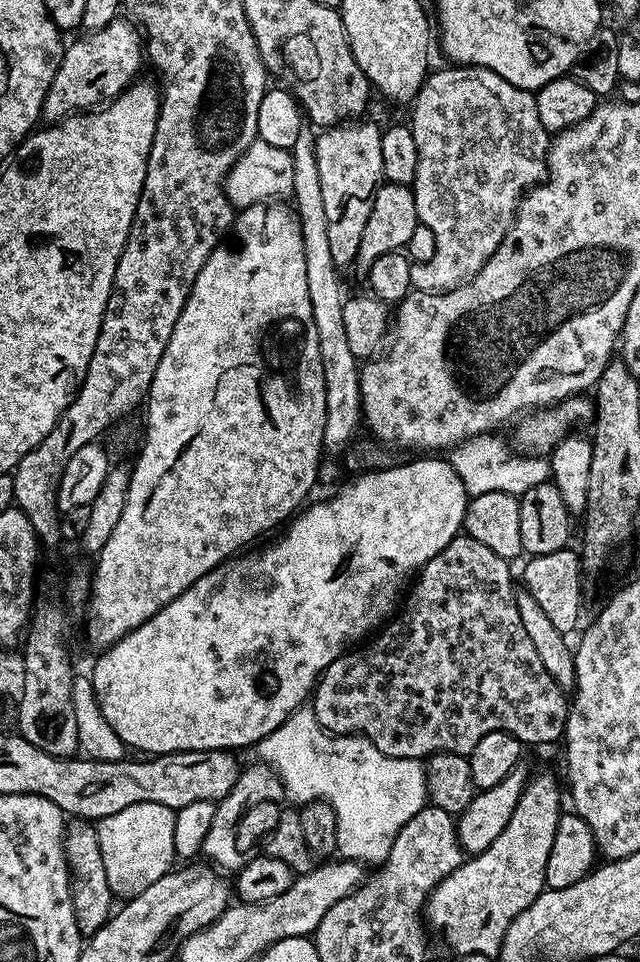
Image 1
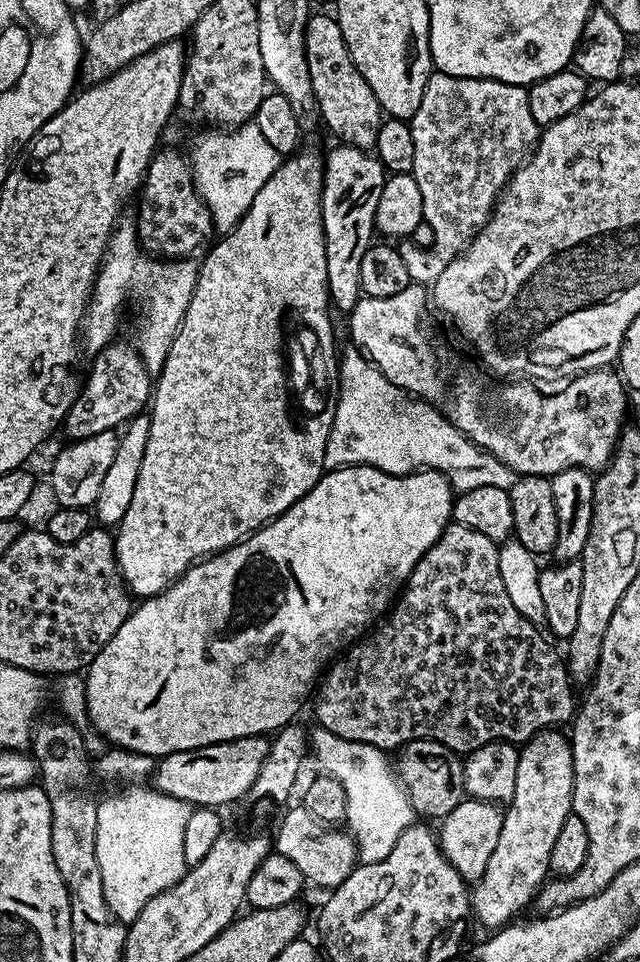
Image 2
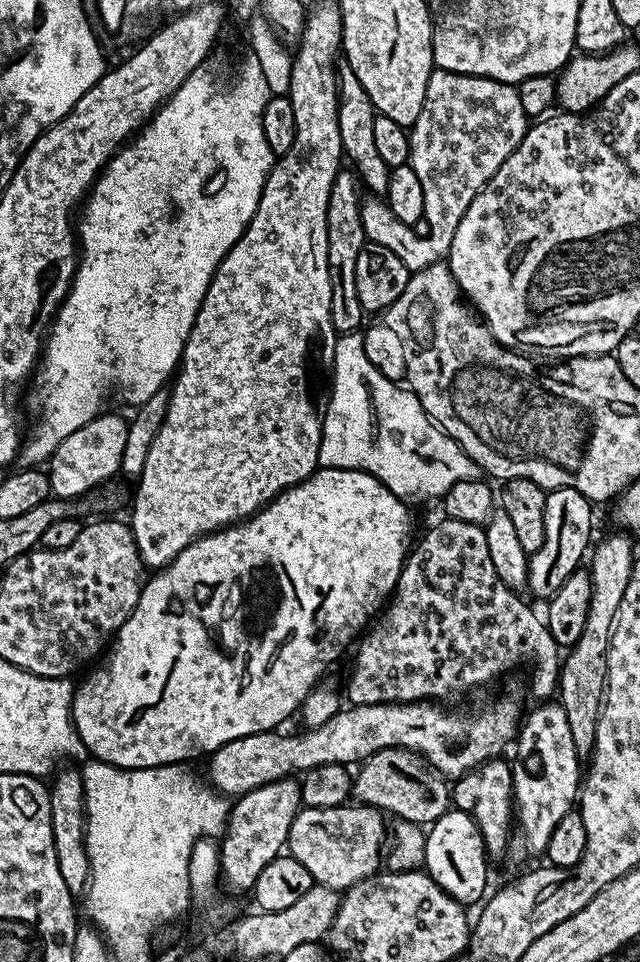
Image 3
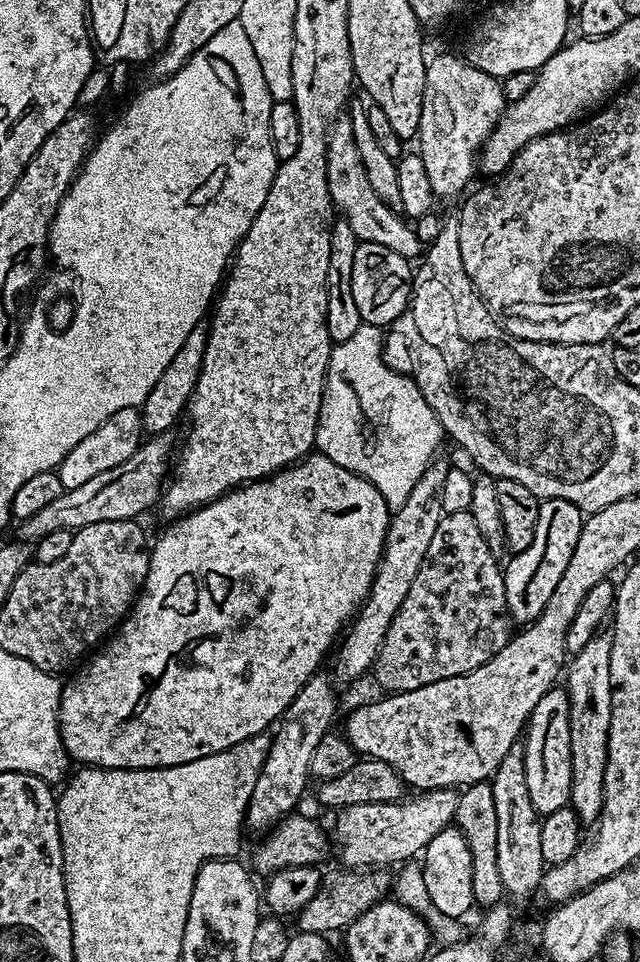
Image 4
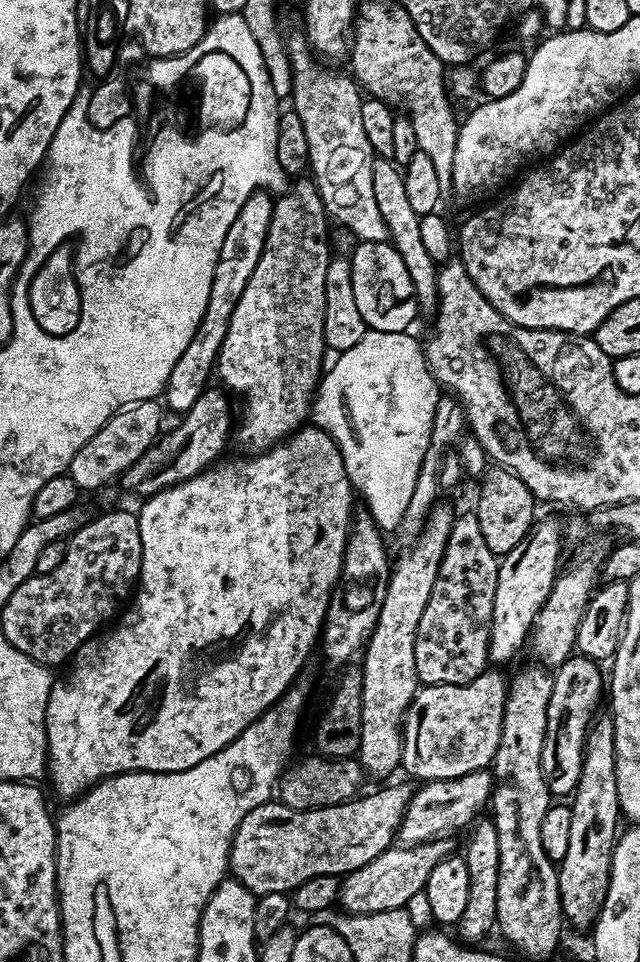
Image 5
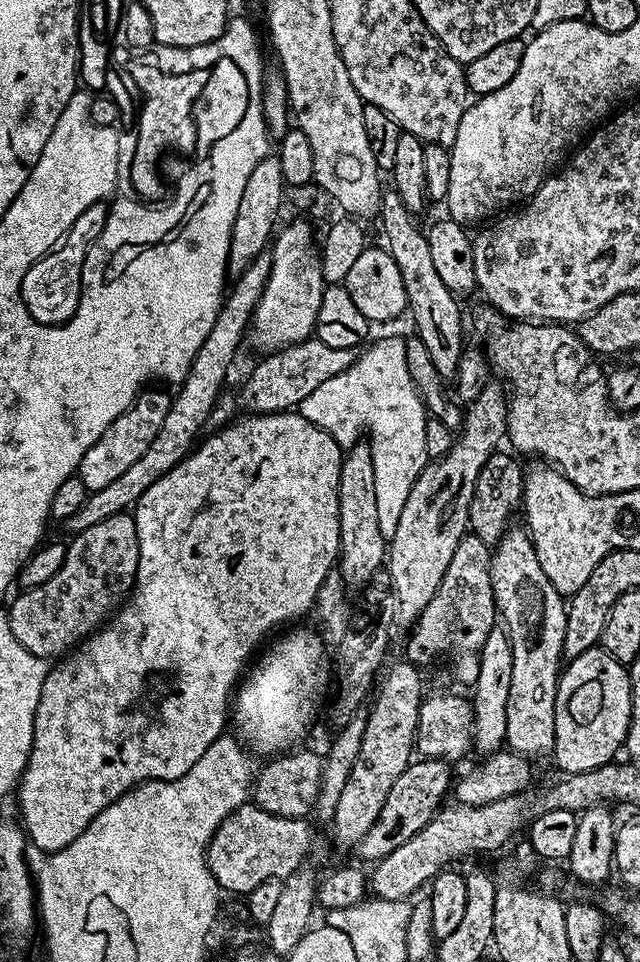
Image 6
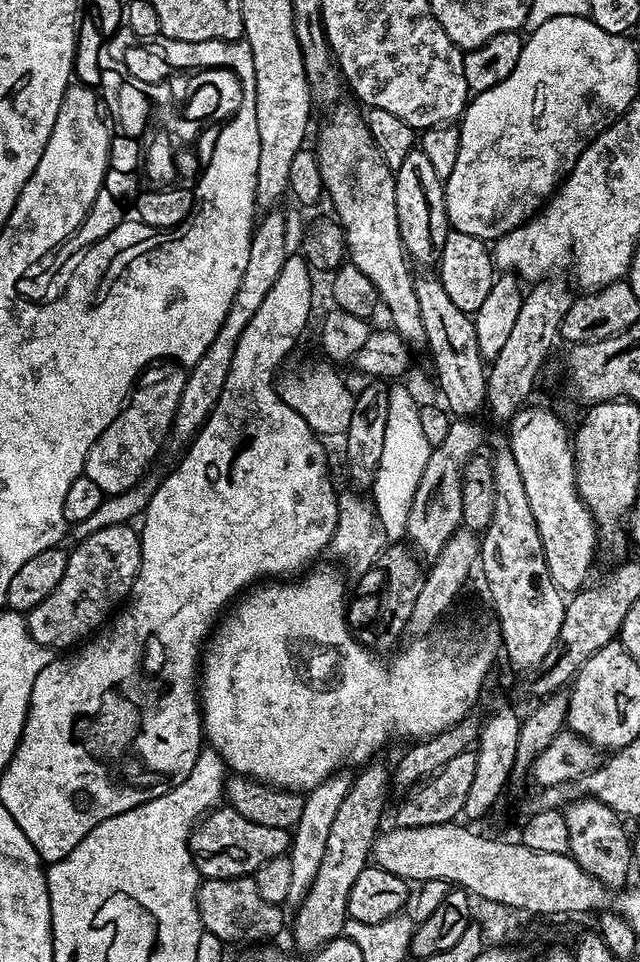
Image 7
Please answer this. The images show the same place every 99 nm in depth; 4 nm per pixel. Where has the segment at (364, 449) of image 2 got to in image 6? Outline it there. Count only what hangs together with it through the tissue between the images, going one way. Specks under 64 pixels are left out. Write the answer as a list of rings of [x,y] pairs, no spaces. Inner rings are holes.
[[[388,336],[373,348],[367,348],[357,355],[350,370],[322,382],[310,398],[300,403],[298,411],[314,422],[314,426],[326,430],[341,442],[346,439],[355,441],[360,428],[368,427],[372,435],[370,443],[374,458],[374,491],[378,498],[378,526],[385,538],[391,538],[394,530],[398,530],[398,517],[406,506],[406,498],[410,498],[410,490],[418,474],[430,460],[426,450],[426,424],[430,416],[412,381],[405,341]]]

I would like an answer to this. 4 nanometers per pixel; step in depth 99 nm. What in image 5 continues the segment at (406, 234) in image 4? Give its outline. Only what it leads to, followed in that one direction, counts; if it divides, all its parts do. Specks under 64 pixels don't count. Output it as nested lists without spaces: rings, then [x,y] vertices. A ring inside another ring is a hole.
[[[301,31],[288,34],[284,43],[293,76],[290,104],[305,127],[308,168],[324,208],[335,223],[349,229],[359,241],[386,242],[388,231],[375,203],[373,162],[376,155],[363,129],[361,102],[364,98],[359,85],[347,73],[344,75],[324,64],[320,66]]]

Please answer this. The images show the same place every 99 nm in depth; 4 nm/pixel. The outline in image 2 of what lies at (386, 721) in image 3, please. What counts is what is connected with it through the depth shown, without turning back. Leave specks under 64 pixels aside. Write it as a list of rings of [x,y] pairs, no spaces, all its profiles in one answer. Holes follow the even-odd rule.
[[[267,735],[247,736],[189,752],[175,752],[155,765],[154,787],[162,794],[170,794],[170,798],[184,800],[196,808],[223,809],[223,804],[232,804],[240,799],[243,801],[247,797],[266,761],[269,743]]]

